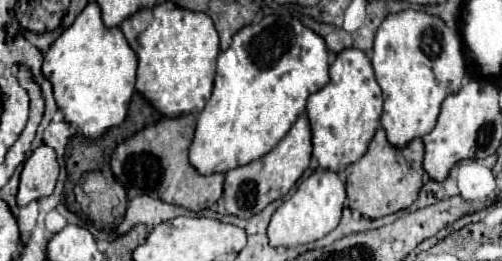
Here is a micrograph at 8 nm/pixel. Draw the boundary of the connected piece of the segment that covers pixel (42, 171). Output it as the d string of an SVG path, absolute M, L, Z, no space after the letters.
M40 145L38 149L34 149L20 173L16 205L24 207L30 201L48 197L54 191L58 169L60 167L54 149L50 149L48 145Z

